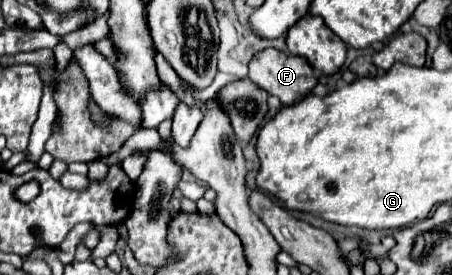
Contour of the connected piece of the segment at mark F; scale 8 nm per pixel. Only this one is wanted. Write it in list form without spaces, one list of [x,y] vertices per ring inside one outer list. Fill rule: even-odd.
[[[266,48],[266,50],[258,52],[258,54],[252,58],[248,78],[250,78],[258,88],[262,88],[262,90],[266,90],[268,94],[272,94],[272,96],[269,95],[267,99],[269,109],[280,108],[282,104],[288,106],[288,104],[294,104],[296,100],[306,98],[306,96],[314,90],[314,86],[318,84],[318,76],[316,76],[314,68],[308,66],[306,58],[292,56],[292,54],[280,52],[280,50],[276,50],[276,48]]]

